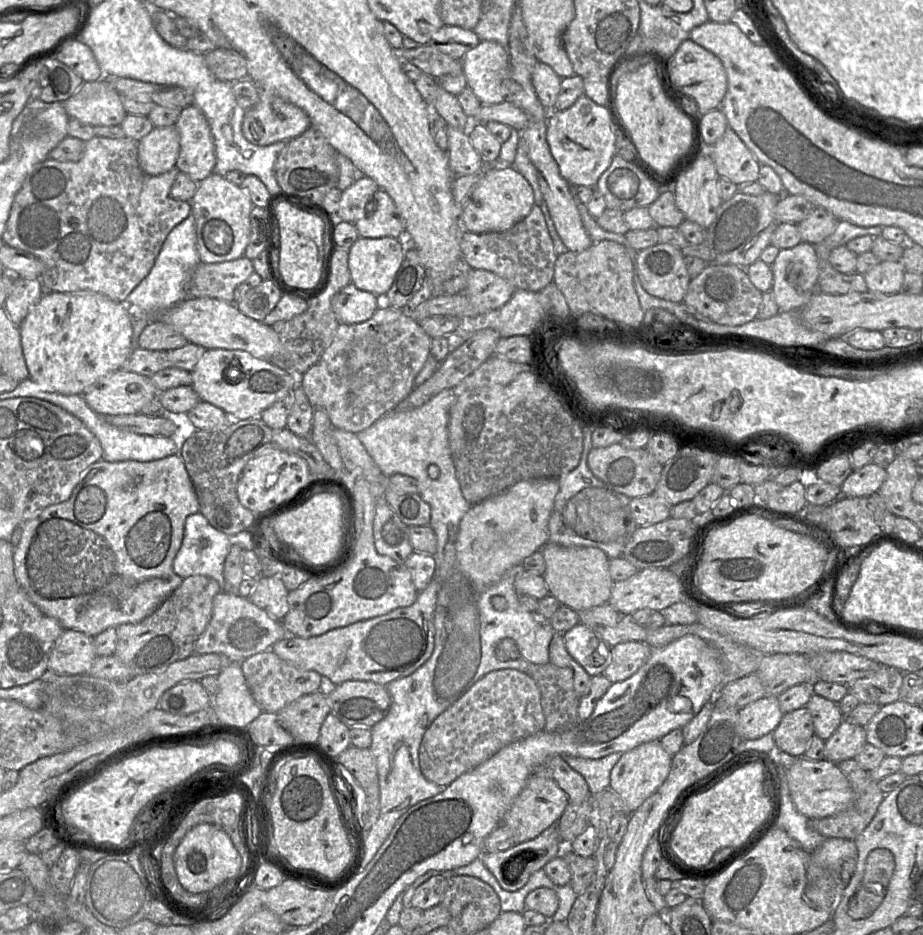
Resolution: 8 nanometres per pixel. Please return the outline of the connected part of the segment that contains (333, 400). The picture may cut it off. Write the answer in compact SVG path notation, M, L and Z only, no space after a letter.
M389 306L387 308L378 308L372 317L364 322L356 324L340 323L333 340L330 345L324 350L319 360L312 365L301 377L298 377L298 385L302 387L309 402L313 407L322 407L334 428L349 431L352 433L359 433L385 414L393 411L396 406L405 399L414 389L414 379L423 368L427 358L430 355L431 337L420 326L419 322L414 320L406 311L397 307Z

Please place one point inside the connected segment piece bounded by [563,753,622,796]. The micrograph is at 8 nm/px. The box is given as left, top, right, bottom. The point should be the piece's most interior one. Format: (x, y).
(596, 772)

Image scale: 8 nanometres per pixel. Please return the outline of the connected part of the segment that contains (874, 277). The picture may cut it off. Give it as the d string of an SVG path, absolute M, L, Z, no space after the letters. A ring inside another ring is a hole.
M881 261L863 276L869 291L895 294L900 292L905 272L901 261Z

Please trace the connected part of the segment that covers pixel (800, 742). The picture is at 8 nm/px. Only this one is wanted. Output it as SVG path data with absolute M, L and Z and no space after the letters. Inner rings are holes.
M807 707L784 714L773 732L776 746L795 757L805 755L814 735L813 718Z

